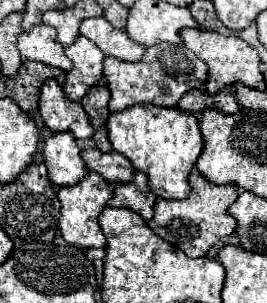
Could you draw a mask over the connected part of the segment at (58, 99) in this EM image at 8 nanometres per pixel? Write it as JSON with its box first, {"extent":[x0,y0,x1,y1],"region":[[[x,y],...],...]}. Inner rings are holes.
{"extent":[40,80,96,140],"region":[[[46,80],[46,84],[42,86],[40,112],[52,132],[72,132],[78,140],[92,138],[96,132],[82,104],[68,100],[56,80]]]}

